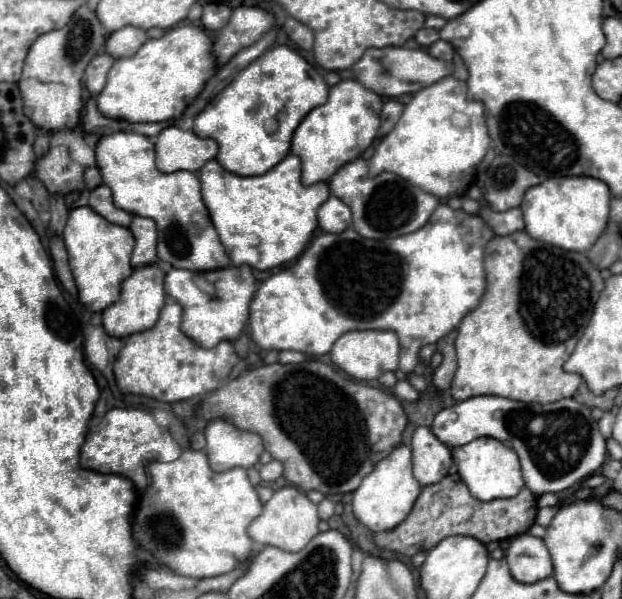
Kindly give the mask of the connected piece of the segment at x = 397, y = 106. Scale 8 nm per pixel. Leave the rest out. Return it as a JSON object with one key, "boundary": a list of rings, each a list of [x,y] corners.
{"boundary":[[[392,100],[392,102],[386,102],[384,108],[382,108],[382,126],[380,126],[380,138],[386,136],[392,128],[394,128],[394,122],[398,122],[398,118],[402,116],[402,110],[404,110],[404,104],[400,100]]]}

